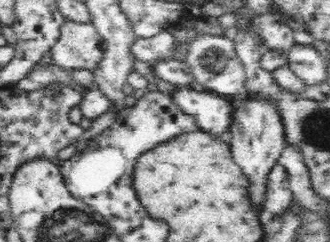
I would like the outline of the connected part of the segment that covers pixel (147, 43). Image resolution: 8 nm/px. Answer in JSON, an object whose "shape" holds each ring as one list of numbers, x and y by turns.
{"shape":[[164,30,152,37,134,37,130,52,135,59,151,63,156,59,166,60,174,51,174,36,169,31]]}

